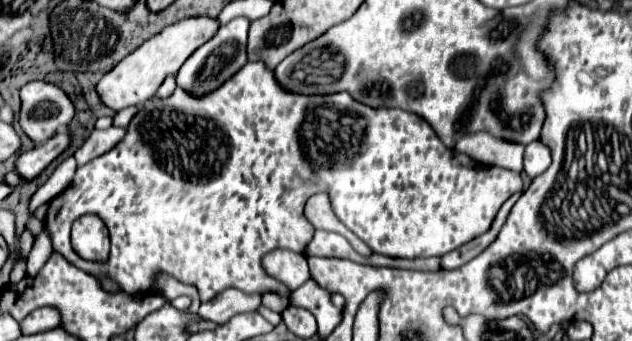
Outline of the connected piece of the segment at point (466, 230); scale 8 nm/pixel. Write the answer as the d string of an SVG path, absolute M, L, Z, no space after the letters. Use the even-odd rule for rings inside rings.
M256 61L256 63L246 63L238 73L234 73L234 77L224 81L224 85L220 85L220 89L216 89L216 93L208 93L208 97L192 97L192 93L184 93L184 89L176 87L176 91L170 97L166 97L166 99L152 97L144 105L140 105L138 113L132 117L130 125L126 127L124 139L114 149L110 149L108 153L88 161L86 165L80 165L76 175L74 175L72 185L50 201L48 213L44 217L44 225L50 233L52 247L54 247L56 253L60 253L66 261L70 261L72 265L76 265L78 269L82 269L90 275L108 275L130 295L148 291L152 277L158 271L170 273L178 281L194 285L198 289L200 297L212 297L214 299L220 291L224 291L228 287L236 287L236 289L246 291L246 293L278 291L282 295L290 295L290 289L286 285L282 285L276 279L266 275L260 261L272 249L290 249L290 251L296 251L296 253L304 251L304 247L310 243L310 239L314 235L312 223L308 223L308 219L304 219L304 203L308 201L308 197L312 197L314 193L320 193L320 191L328 193L336 217L350 231L360 235L360 239L374 253L388 255L388 257L416 259L416 257L442 257L442 255L458 249L460 245L464 245L464 243L480 237L482 233L486 233L490 229L498 209L502 207L502 203L510 195L522 191L522 177L514 171L496 166L488 167L470 159L470 157L460 155L454 149L446 149L442 145L442 141L436 137L436 133L432 131L432 127L422 117L418 117L416 113L408 113L408 111L402 111L402 109L384 109L384 107L372 109L368 105L354 101L348 93L334 93L334 95L324 95L324 97L320 97L320 95L318 97L316 95L306 97L306 95L286 93L278 85L278 81L274 79L272 71L266 69L262 61ZM86 213L98 215L102 221L106 221L109 237L112 239L112 251L110 251L110 259L108 259L106 265L82 259L80 255L76 255L76 251L70 245L70 227L78 217L82 217Z

